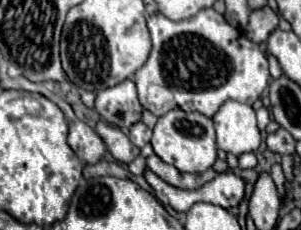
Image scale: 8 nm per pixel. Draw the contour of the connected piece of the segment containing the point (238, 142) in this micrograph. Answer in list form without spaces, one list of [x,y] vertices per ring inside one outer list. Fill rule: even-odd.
[[[225,101],[213,115],[217,131],[217,147],[233,153],[253,153],[261,145],[261,133],[257,129],[255,111],[251,105],[239,101]]]

